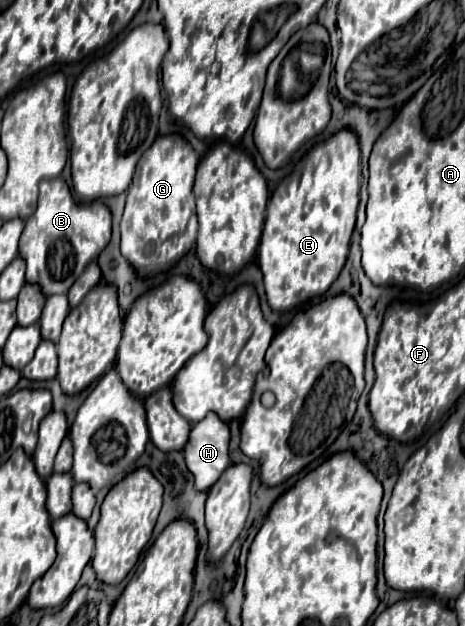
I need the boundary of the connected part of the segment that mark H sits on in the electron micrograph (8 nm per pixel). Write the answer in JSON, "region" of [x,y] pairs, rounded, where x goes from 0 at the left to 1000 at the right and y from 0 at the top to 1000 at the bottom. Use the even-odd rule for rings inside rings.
{"region":[[[454,661],[454,668],[441,668],[428,681],[411,684],[394,725],[402,748],[419,760],[419,780],[445,786],[497,741],[492,681]]]}

